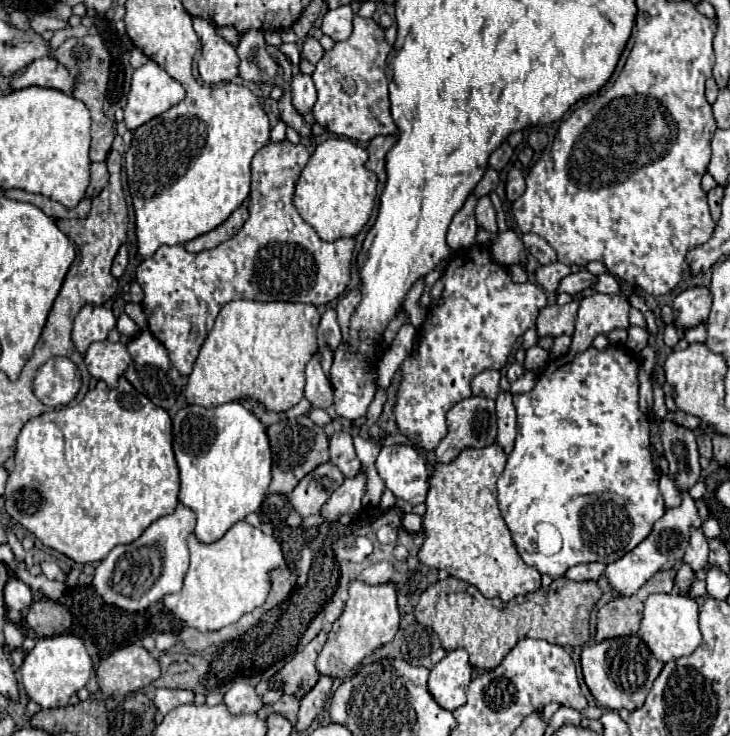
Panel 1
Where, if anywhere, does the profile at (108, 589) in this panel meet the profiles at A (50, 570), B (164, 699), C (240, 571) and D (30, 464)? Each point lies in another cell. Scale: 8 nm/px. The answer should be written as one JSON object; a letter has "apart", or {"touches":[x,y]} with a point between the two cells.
{"A":"apart","B":"apart","C":{"touches":[187,569]},"D":{"touches":[138,536]}}

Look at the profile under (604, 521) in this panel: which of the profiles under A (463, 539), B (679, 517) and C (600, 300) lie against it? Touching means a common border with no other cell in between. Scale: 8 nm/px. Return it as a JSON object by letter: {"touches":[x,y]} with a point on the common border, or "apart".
{"A":{"touches":[506,523]},"B":{"touches":[641,541]},"C":{"touches":[580,352]}}

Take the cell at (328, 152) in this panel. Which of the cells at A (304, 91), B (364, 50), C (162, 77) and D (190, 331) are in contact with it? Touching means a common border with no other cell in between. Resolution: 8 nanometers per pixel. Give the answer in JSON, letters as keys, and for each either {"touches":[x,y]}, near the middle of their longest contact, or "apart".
{"A":"apart","B":{"touches":[348,138]},"C":"apart","D":{"touches":[302,217]}}

